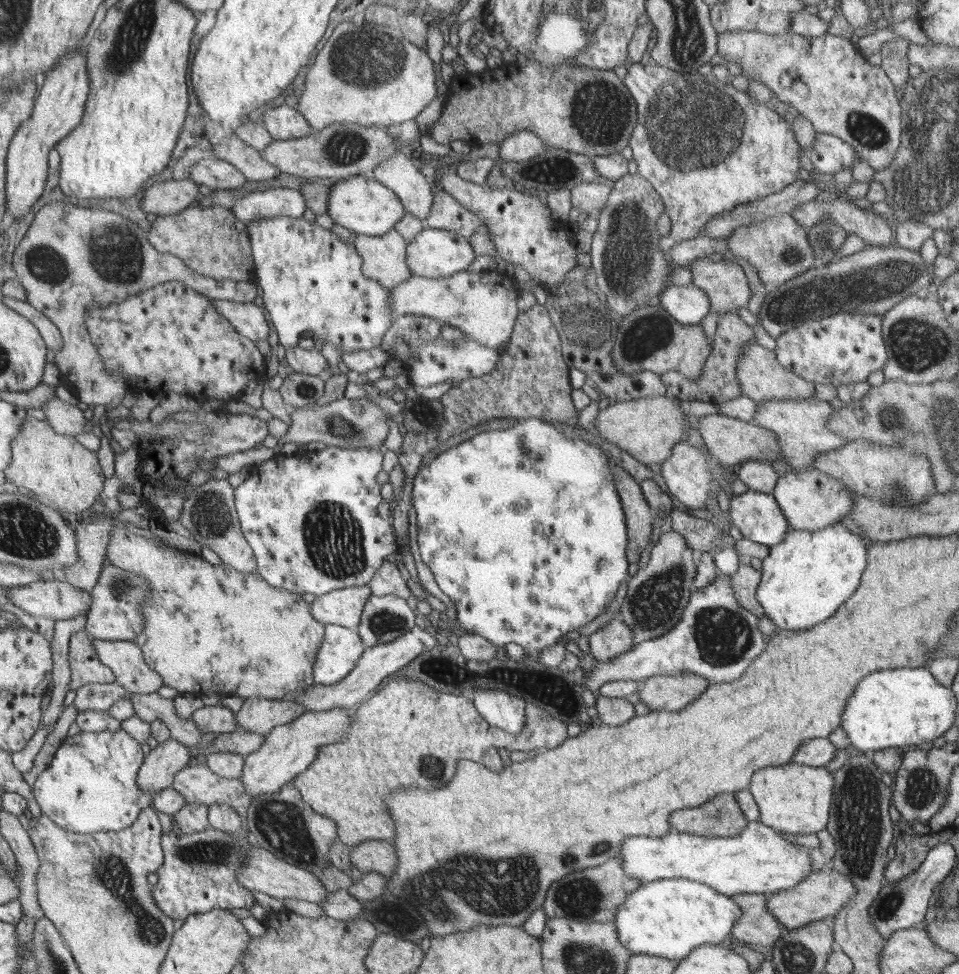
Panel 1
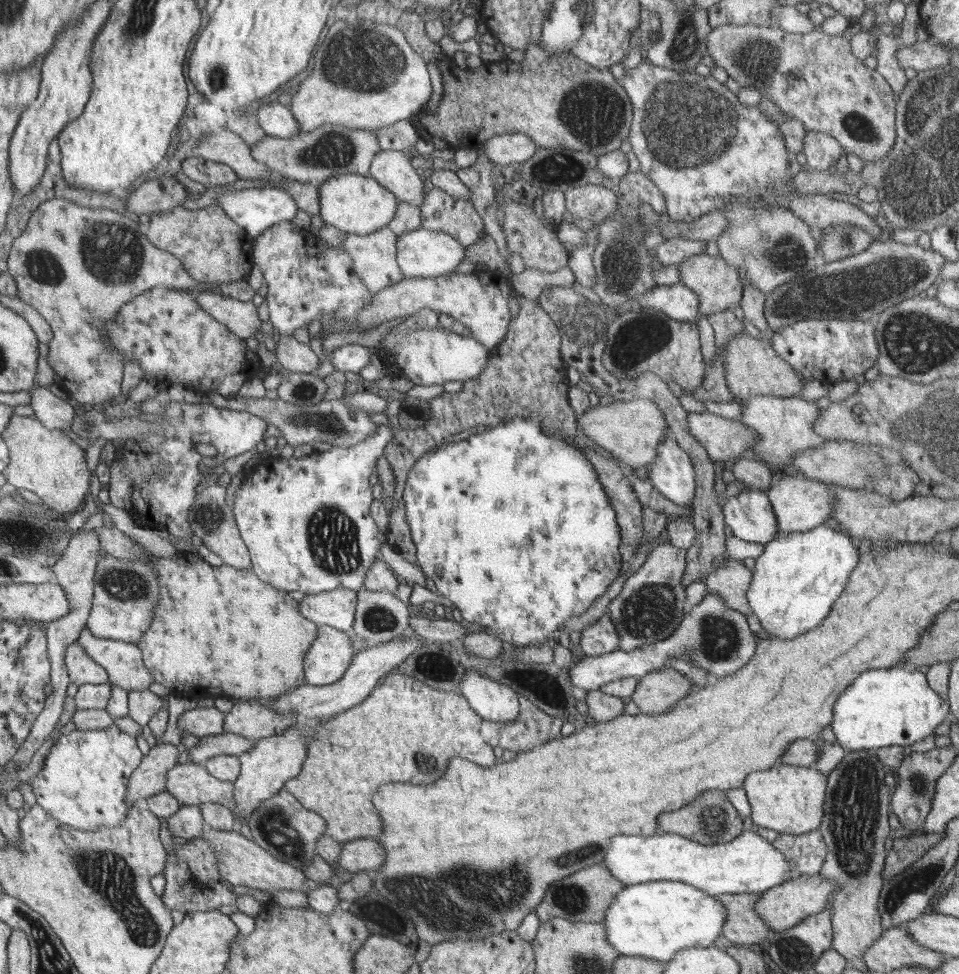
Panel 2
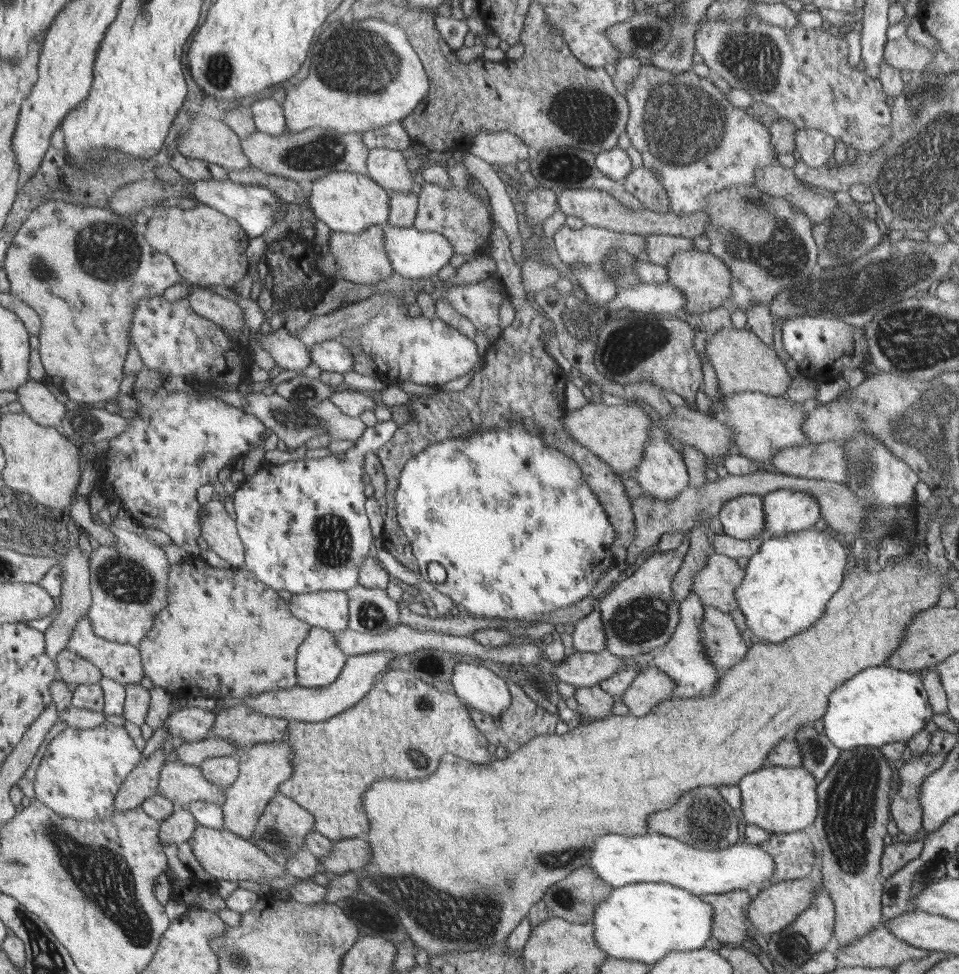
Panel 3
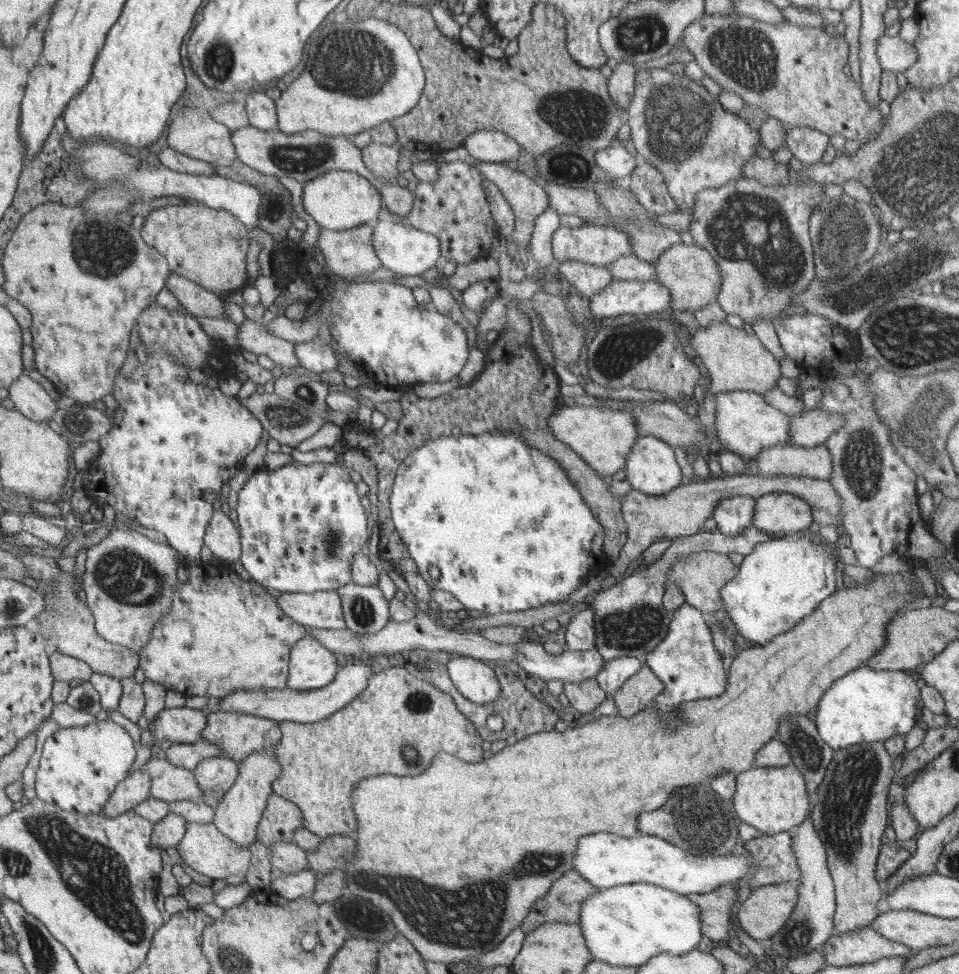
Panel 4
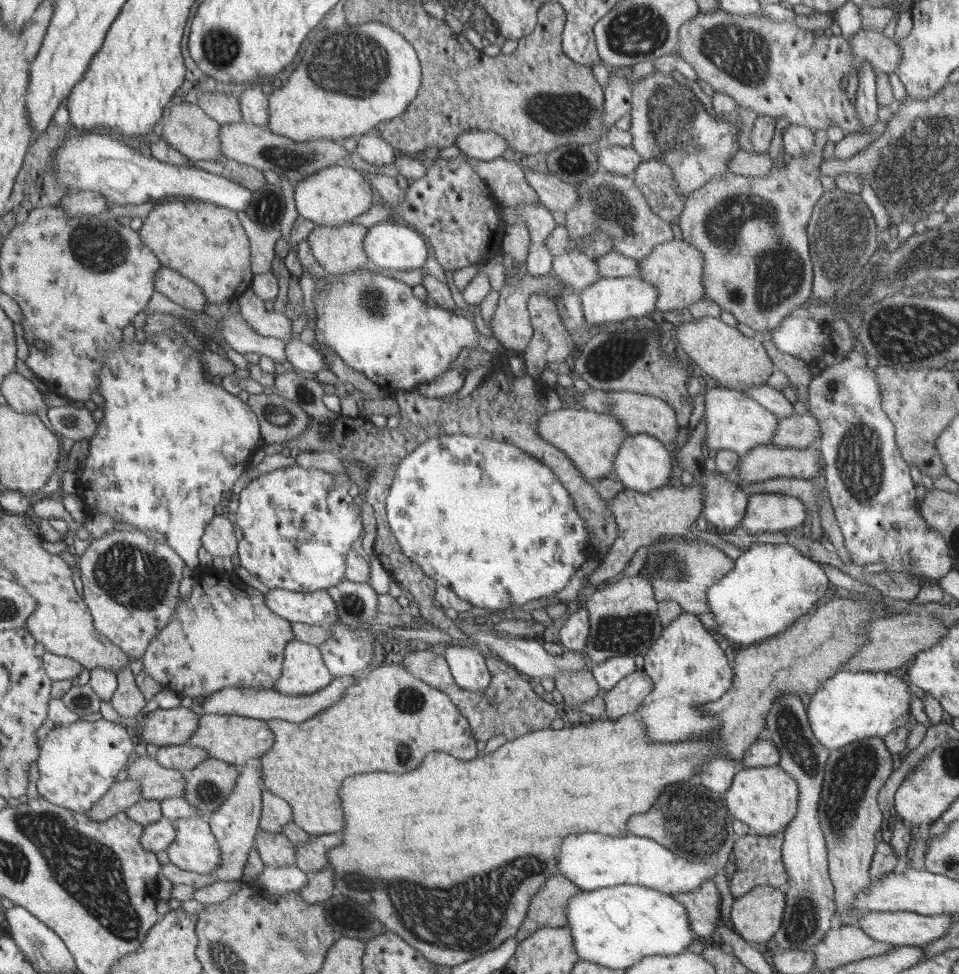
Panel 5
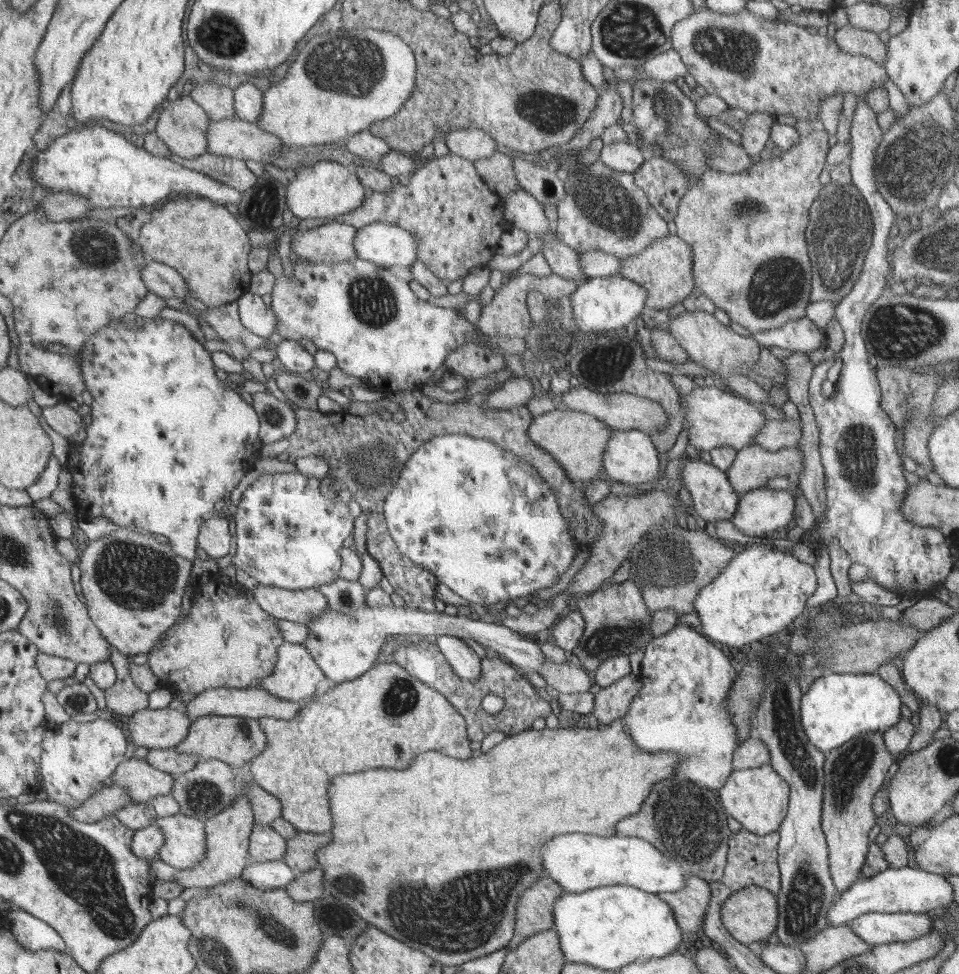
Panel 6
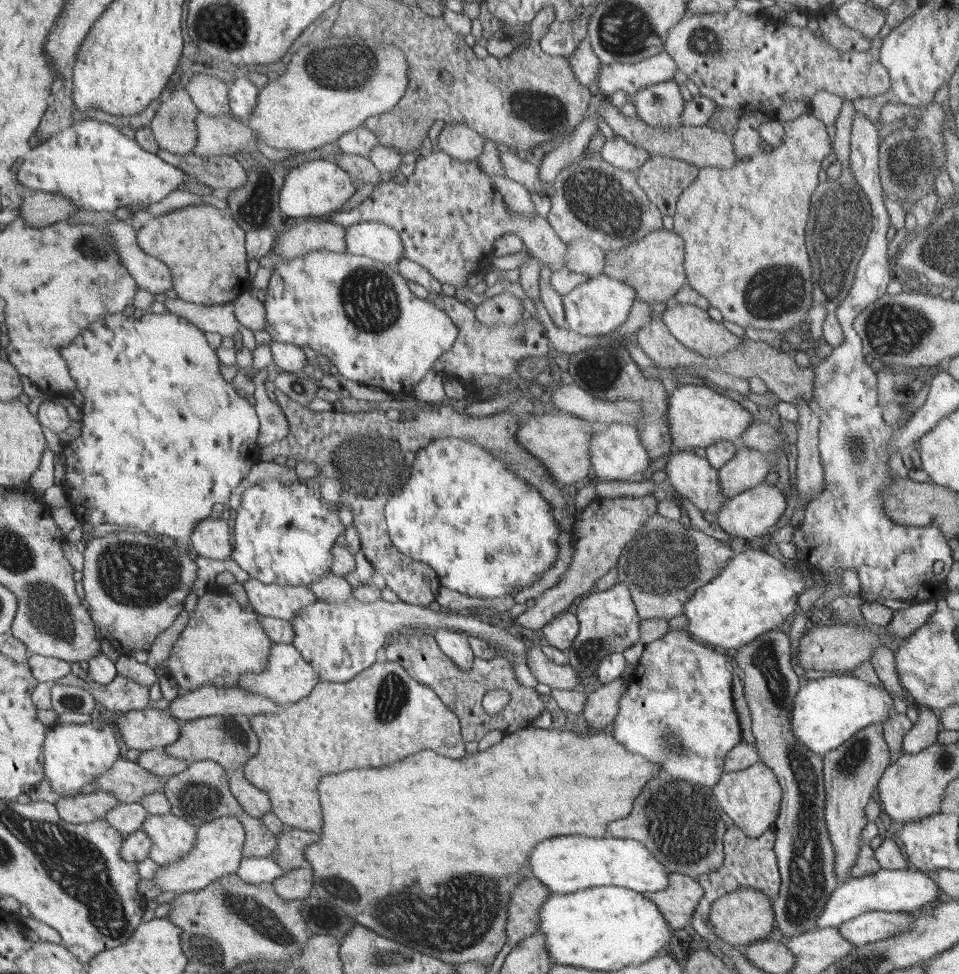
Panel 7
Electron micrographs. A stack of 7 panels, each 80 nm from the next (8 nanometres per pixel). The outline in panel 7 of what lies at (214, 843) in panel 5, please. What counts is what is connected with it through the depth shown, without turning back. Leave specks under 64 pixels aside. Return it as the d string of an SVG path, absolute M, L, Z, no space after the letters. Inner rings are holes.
M170 813L149 816L141 827L152 840L148 858L160 866L184 859L194 849L197 828L184 816L178 818Z

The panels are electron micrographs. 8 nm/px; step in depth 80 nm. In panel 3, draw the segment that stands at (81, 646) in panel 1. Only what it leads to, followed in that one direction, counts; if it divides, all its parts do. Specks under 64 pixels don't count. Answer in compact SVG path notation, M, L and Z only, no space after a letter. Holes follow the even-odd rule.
M69 649L60 652L57 661L61 678L67 684L99 684L102 680L102 670Z

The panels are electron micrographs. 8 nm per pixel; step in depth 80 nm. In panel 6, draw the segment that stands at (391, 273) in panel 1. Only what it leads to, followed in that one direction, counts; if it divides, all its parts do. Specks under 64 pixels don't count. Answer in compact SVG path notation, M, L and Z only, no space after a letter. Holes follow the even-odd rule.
M332 221L320 223L302 233L295 230L291 250L302 258L313 262L344 263L357 258L354 239L358 228L349 224Z

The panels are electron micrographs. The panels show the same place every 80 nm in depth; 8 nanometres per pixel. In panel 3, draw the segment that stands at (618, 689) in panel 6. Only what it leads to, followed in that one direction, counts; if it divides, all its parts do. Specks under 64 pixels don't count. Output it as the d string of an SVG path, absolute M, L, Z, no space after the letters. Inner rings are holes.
M652 664L640 671L622 698L632 715L642 717L668 699L676 685L673 678Z

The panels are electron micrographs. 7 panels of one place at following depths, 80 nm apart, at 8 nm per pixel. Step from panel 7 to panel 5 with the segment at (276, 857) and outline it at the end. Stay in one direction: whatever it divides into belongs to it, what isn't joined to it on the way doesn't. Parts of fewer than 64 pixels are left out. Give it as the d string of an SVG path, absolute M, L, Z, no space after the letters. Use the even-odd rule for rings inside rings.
M341 833L309 836L308 842L303 846L294 846L296 848L294 865L309 874L326 869L330 866L328 858L326 858L328 851L336 849L340 845L342 845Z

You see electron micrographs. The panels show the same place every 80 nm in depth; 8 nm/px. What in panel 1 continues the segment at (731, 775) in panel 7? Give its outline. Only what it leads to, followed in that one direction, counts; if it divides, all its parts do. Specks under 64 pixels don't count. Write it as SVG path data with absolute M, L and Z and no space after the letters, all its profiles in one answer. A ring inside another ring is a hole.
M790 762L757 770L748 789L758 805L760 824L782 833L811 835L828 825L834 783L834 775L826 767Z

